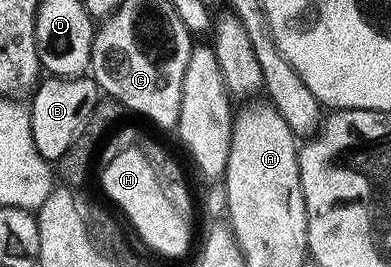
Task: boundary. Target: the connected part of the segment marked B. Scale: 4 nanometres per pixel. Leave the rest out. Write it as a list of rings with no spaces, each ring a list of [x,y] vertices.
[[[90,76],[79,78],[45,77],[37,85],[30,98],[30,132],[34,136],[34,148],[50,164],[55,163],[74,144],[80,129],[86,124],[94,104],[102,97],[102,91]]]

